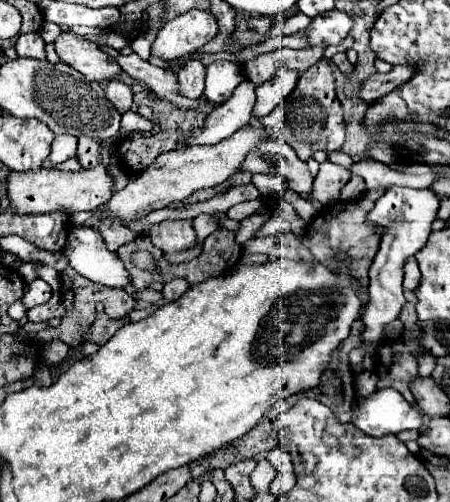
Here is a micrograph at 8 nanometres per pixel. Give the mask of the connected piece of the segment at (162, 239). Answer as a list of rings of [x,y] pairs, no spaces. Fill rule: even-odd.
[[[175,219],[175,221],[161,221],[157,225],[151,225],[149,237],[155,247],[159,247],[163,253],[175,253],[185,251],[195,245],[195,229],[191,219]]]

